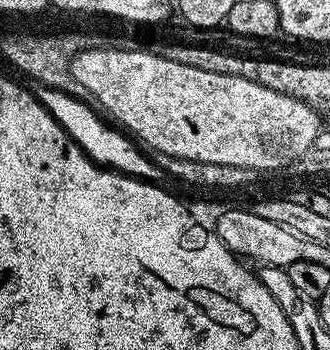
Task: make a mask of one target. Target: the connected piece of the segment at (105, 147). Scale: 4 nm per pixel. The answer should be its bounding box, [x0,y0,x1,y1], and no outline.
[25,78,163,182]

